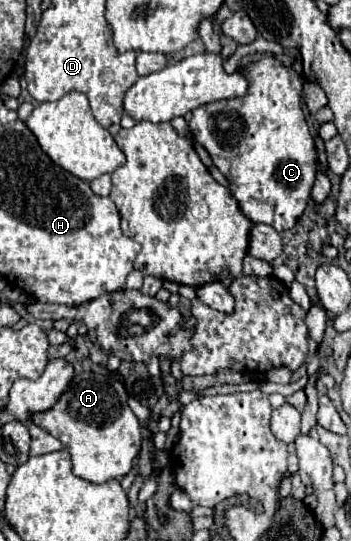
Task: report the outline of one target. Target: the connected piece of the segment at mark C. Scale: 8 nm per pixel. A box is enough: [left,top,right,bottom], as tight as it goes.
[190,55,318,233]

